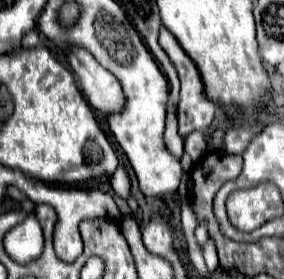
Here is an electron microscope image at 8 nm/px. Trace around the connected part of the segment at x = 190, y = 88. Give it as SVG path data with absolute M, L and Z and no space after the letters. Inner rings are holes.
M164 26L160 28L160 46L164 46L166 54L172 58L182 84L182 98L178 104L178 134L186 138L194 130L208 132L216 120L216 104L208 100L196 64Z

